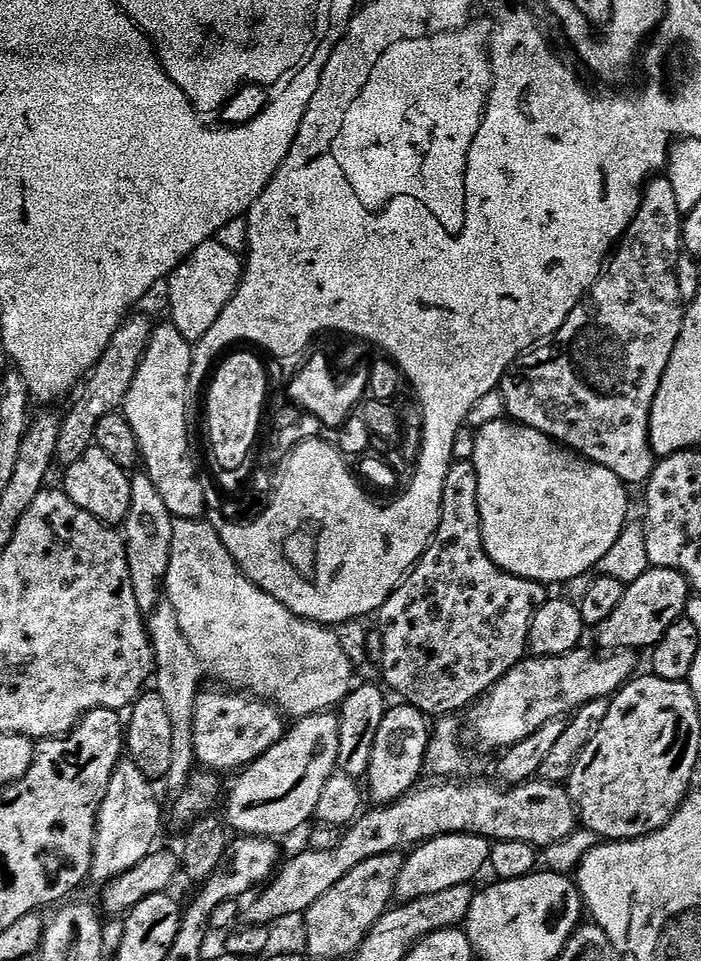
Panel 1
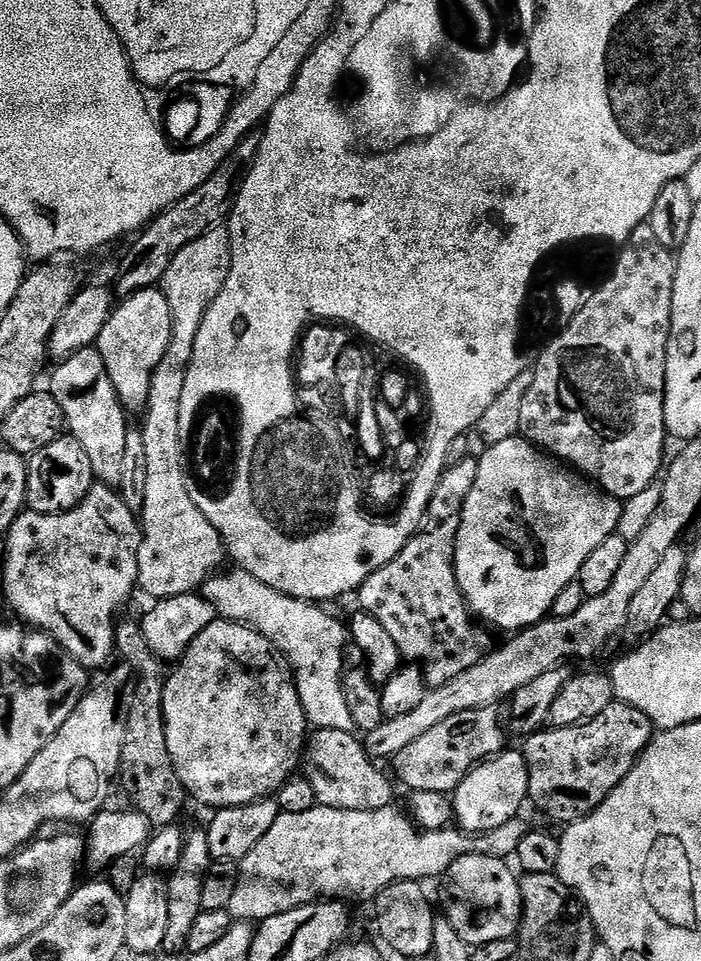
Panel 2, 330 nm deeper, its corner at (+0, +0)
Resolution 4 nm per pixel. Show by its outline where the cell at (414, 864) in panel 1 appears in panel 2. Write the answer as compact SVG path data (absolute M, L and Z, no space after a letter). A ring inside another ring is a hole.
M505 750L499 756L485 760L477 768L466 774L466 778L451 797L455 812L455 823L469 834L498 830L498 826L506 826L506 822L517 819L521 815L520 807L529 803L528 795L528 763L524 761L523 751Z

